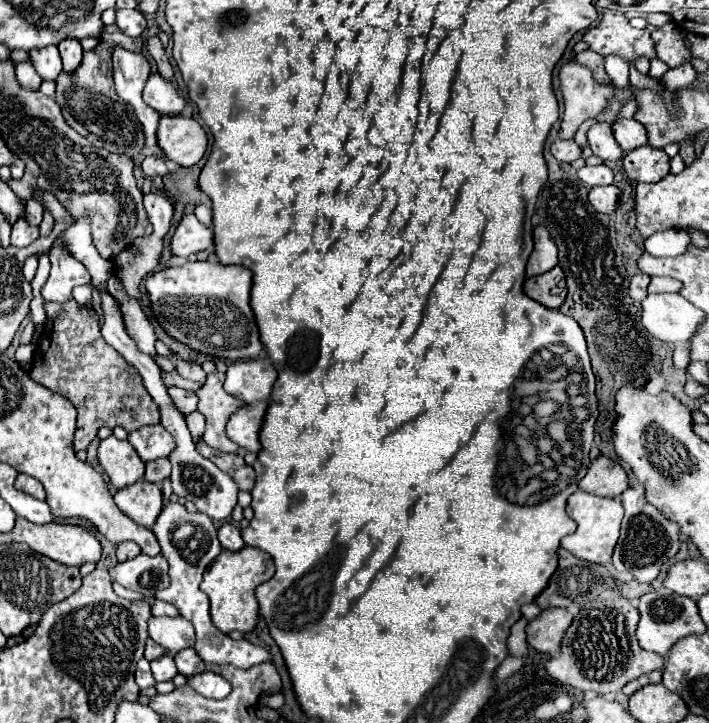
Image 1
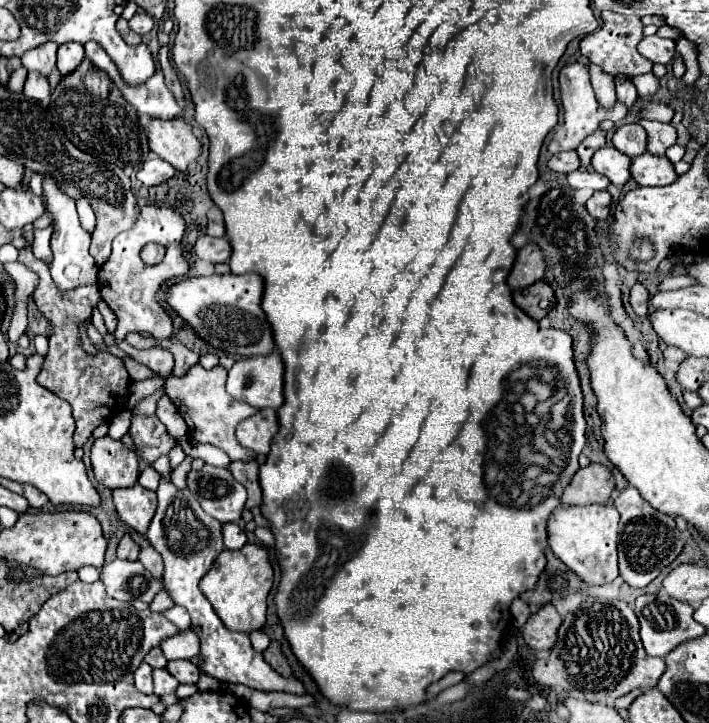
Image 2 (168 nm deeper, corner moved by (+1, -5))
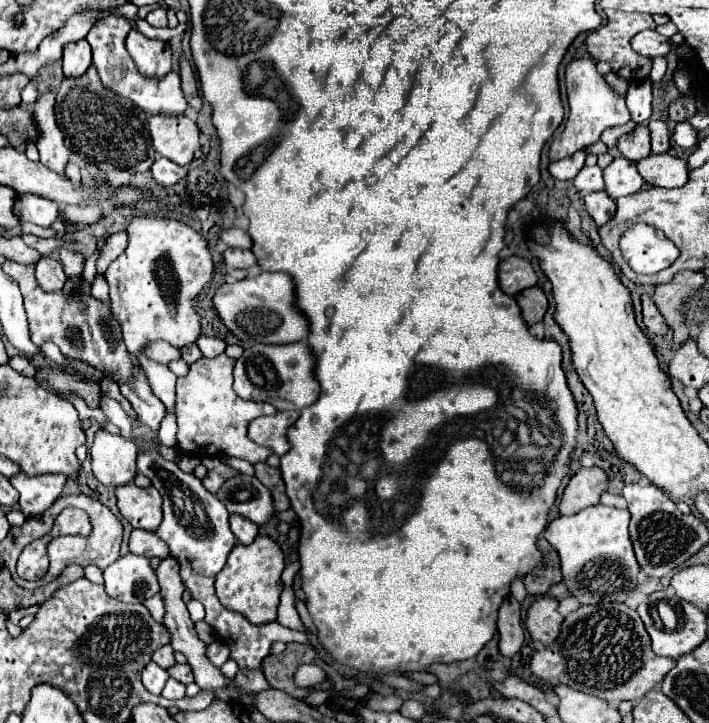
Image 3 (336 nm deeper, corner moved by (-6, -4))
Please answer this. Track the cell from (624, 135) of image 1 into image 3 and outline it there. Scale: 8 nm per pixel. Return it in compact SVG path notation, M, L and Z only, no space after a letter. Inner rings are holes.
M638 125L632 133L620 137L618 149L620 149L620 153L626 159L630 159L634 163L638 163L640 159L648 157L650 155L650 133L648 133L648 127L646 125Z

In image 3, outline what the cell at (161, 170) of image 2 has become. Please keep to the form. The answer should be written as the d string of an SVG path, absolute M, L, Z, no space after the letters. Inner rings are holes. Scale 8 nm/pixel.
M164 157L156 159L154 165L152 165L152 177L160 183L160 185L174 185L178 183L180 179L186 177L188 173L188 167L182 167L182 165L176 165Z

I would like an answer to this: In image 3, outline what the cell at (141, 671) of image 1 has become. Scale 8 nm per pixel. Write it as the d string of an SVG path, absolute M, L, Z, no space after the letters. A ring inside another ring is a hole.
M150 661L144 667L144 671L142 671L142 683L144 683L144 687L150 693L160 695L162 689L164 689L164 685L166 685L166 681L168 681L168 673L162 667L158 667L154 661Z

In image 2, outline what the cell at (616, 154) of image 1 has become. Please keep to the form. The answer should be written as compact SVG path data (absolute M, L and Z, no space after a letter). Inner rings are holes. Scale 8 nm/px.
M613 146L599 148L591 158L593 170L607 176L611 180L611 184L625 184L631 178L629 164L631 164L631 158L621 154Z

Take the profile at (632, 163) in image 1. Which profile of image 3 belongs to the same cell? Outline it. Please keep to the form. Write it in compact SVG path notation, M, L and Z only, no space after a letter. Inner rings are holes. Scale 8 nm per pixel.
M668 153L648 155L638 161L638 171L654 187L682 187L688 183L688 163Z

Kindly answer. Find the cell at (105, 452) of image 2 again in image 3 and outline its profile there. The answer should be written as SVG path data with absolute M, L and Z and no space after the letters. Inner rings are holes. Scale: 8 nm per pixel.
M98 431L90 447L92 471L102 485L126 485L136 477L136 445L120 435Z

